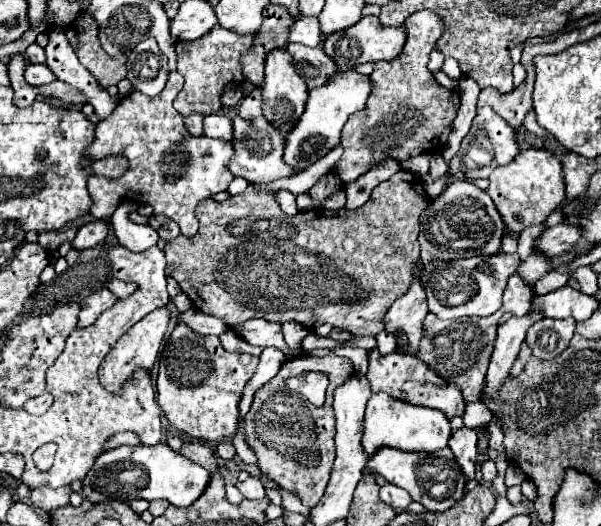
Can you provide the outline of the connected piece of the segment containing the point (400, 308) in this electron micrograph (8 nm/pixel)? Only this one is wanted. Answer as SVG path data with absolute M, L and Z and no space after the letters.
M418 260L414 264L412 270L412 284L408 288L406 294L402 294L388 310L386 314L386 330L396 334L396 330L404 330L404 334L408 336L408 348L398 348L402 352L410 352L416 354L418 350L418 342L422 336L422 322L428 314L428 304L426 304L426 290L420 282L420 274L422 274L422 262Z

